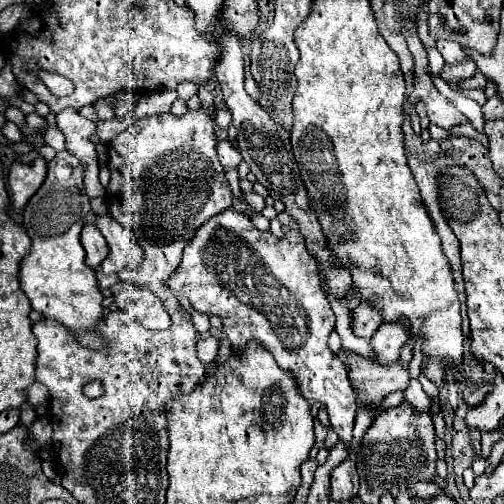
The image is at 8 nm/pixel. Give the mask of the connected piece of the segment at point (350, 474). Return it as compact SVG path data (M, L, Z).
M343 461L331 471L331 497L341 503L349 501L359 491L359 475L353 461Z

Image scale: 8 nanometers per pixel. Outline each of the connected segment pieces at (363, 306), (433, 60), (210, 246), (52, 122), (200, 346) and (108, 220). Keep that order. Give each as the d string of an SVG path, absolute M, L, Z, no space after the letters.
M359 303L359 307L355 307L351 323L355 335L369 339L379 325L381 325L381 311L373 307L373 303Z
M427 49L429 51L429 69L433 73L433 77L441 77L441 69L445 65L443 55L437 49Z
M235 209L221 211L219 215L215 215L215 219L207 219L207 223L203 223L203 227L195 231L191 243L187 243L183 251L181 265L167 279L167 285L175 291L175 295L183 293L197 311L211 313L213 309L223 319L225 335L233 351L237 351L235 357L243 353L243 349L251 339L259 341L275 357L277 365L293 375L299 393L307 401L319 401L327 407L331 429L339 435L341 441L351 443L353 421L361 403L355 395L355 389L351 387L345 365L341 363L339 355L333 353L327 345L329 333L335 329L335 313L329 305L327 293L323 293L321 289L317 263L307 253L305 239L291 219L289 219L289 233L283 239L277 239L275 235L271 235L271 231L267 233L257 231L253 223L239 211Z
M50 112L46 118L49 121L49 129L47 129L44 135L45 143L54 148L57 152L65 150L65 138L62 132L57 128L56 115Z
M209 335L207 339L201 339L197 343L197 355L205 365L211 365L217 357L217 347L219 347L219 339L215 339L213 335Z
M101 215L101 217L95 217L95 225L99 227L99 231L103 233L109 245L109 255L101 263L101 271L105 275L121 273L127 267L139 265L143 261L143 251L139 243L135 243L135 237L131 235L131 231L119 225L117 219L109 215Z

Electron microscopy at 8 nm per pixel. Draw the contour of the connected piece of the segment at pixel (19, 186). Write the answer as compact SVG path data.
M37 157L29 165L23 163L11 165L7 185L9 185L9 199L13 211L21 211L29 203L35 191L43 185L45 175L47 175L47 163L41 157Z

